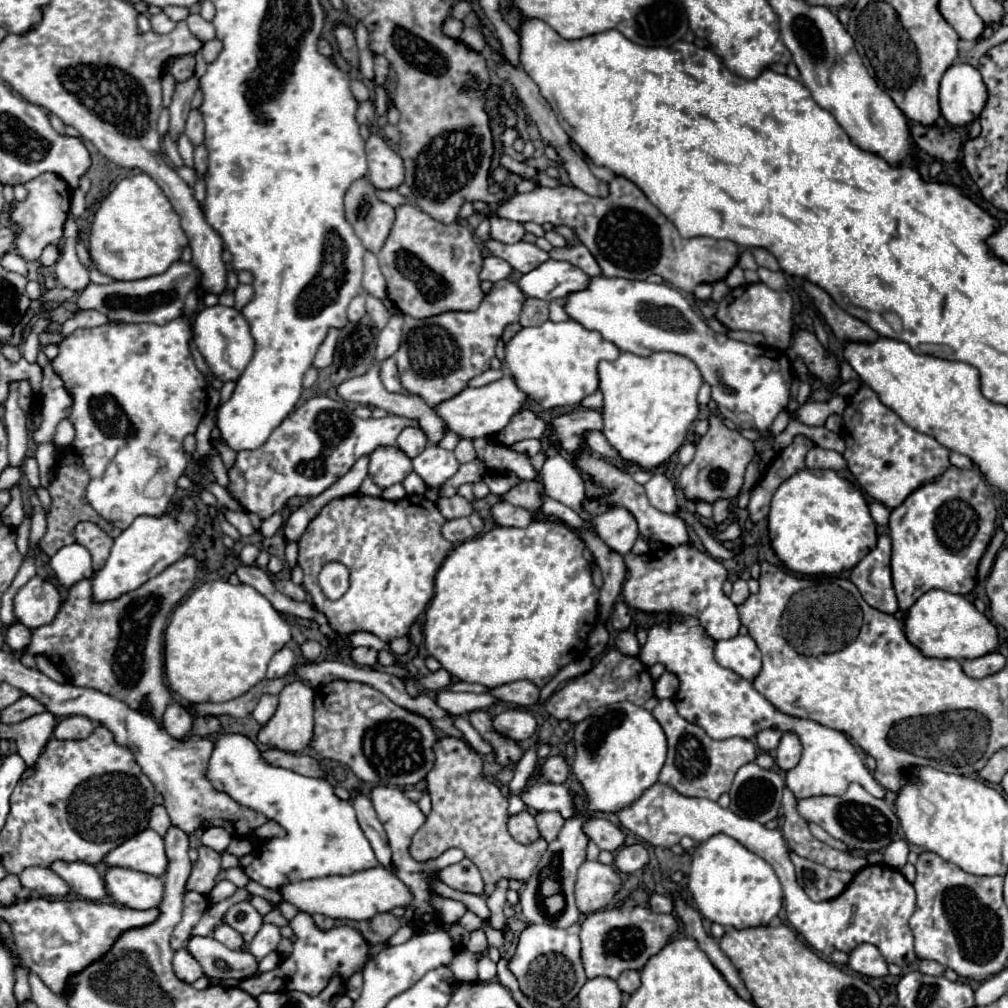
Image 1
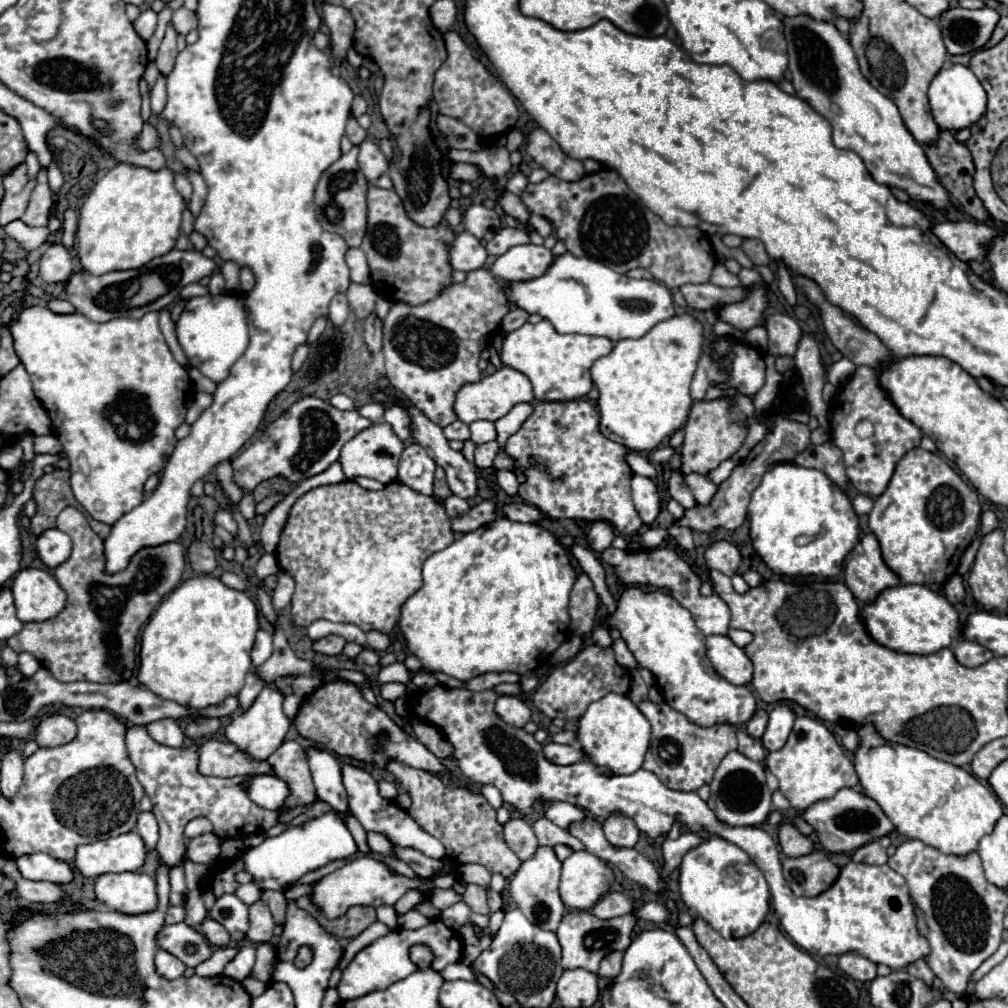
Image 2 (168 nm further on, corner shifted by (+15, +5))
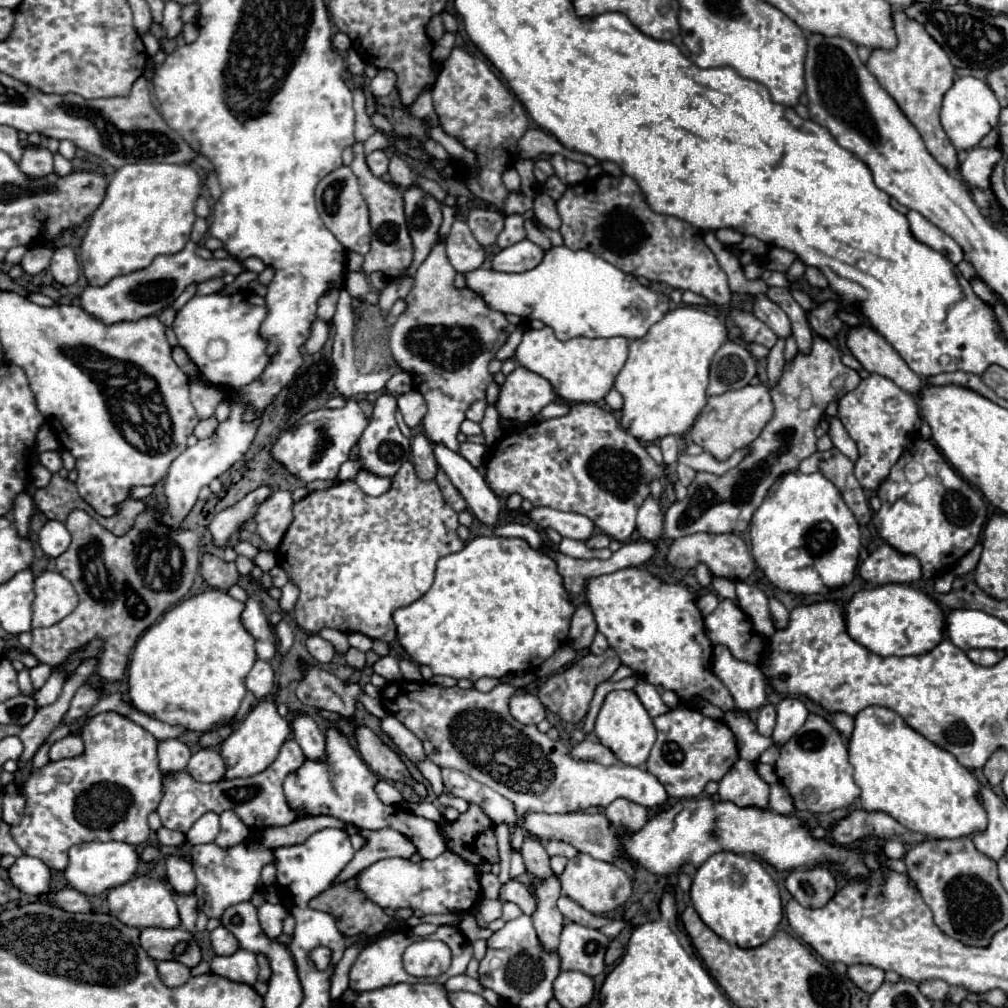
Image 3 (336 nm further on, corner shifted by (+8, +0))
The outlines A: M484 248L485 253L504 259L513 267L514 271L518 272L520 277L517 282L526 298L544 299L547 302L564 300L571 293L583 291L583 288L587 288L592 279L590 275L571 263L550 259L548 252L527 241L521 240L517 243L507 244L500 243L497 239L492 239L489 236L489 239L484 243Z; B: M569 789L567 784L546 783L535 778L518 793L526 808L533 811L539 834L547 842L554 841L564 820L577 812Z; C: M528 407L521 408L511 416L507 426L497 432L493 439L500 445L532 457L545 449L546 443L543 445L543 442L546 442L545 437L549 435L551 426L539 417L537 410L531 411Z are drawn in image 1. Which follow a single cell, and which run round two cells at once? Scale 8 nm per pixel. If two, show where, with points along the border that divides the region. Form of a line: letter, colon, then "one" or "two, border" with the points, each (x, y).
A: two, border (549, 259), (534, 267), (520, 276)
B: two, border (534, 813), (541, 810), (556, 810), (564, 819)
C: two, border (544, 439), (541, 437), (526, 438), (519, 442), (514, 442), (509, 447)

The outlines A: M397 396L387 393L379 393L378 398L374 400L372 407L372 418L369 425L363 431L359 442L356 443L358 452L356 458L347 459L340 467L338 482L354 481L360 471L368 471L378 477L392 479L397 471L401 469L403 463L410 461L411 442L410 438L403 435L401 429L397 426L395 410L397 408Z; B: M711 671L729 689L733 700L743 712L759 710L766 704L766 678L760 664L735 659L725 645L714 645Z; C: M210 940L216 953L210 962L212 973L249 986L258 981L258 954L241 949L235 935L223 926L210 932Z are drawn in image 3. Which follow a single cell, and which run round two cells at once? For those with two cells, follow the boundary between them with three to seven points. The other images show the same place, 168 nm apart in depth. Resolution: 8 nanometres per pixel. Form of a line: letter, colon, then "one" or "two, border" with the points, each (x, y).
A: one
B: one
C: two, border (240, 948), (233, 954), (216, 956)

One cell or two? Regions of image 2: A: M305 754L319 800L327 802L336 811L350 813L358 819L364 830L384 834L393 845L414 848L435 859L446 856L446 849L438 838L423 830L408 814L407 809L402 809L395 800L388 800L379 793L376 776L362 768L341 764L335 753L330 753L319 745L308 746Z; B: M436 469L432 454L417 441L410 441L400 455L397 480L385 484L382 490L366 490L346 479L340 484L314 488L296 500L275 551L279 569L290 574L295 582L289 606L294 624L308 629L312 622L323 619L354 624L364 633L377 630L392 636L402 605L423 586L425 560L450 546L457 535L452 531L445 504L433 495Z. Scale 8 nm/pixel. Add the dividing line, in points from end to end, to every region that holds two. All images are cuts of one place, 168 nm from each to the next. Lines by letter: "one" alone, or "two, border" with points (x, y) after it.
A: two, border (341, 764), (341, 781), (345, 790), (349, 812)
B: two, border (397, 480), (402, 481), (417, 491), (432, 495)

